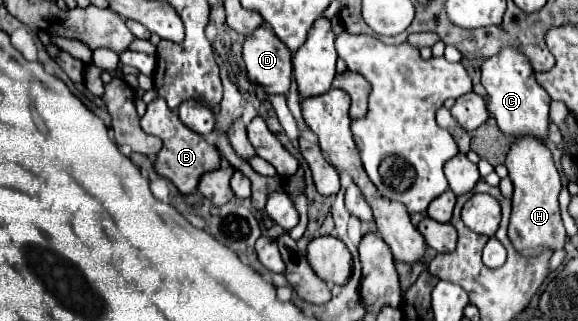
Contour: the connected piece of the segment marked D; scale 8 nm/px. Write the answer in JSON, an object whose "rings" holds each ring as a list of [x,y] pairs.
{"rings":[[[260,26],[246,38],[244,62],[250,82],[262,86],[266,94],[288,92],[292,82],[292,54],[268,26]]]}

